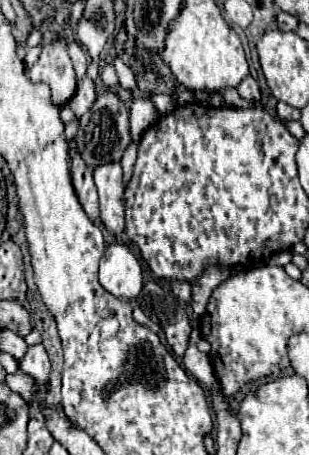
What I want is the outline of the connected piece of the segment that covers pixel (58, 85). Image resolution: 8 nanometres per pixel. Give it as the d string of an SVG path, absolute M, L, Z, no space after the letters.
M56 40L44 44L38 62L28 70L28 78L32 82L48 84L52 90L52 102L56 106L68 102L76 92L76 74L66 52L66 42Z

